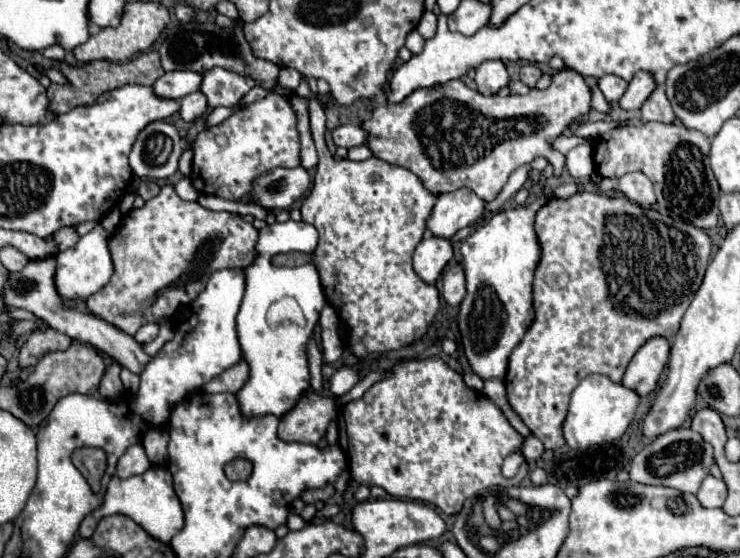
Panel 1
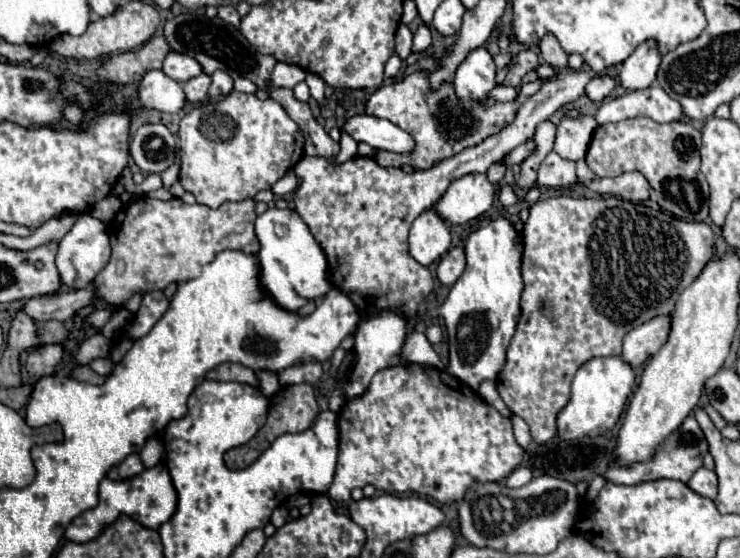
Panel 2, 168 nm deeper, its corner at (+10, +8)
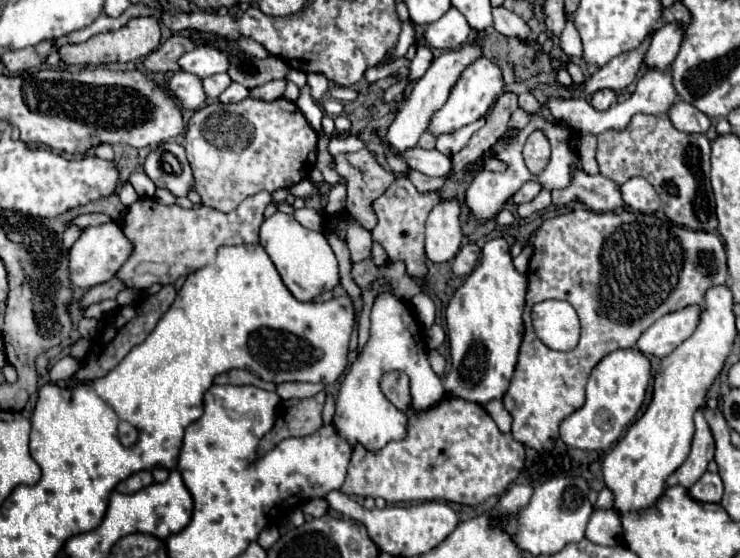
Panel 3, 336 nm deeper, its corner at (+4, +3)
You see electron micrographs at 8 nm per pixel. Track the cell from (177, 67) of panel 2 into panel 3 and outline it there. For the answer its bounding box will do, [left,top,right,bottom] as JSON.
[180,45,228,79]

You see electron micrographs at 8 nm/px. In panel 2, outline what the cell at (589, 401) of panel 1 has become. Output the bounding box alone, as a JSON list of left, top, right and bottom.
[558,356,636,440]

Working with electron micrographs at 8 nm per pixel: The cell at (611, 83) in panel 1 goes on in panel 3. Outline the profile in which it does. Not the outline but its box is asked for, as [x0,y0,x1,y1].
[590,89,616,111]

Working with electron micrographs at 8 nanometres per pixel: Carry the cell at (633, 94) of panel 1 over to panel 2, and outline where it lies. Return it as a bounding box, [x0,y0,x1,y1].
[618,40,660,90]

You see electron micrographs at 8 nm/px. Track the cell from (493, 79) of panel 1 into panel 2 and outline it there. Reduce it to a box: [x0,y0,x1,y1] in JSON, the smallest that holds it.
[452,48,496,100]

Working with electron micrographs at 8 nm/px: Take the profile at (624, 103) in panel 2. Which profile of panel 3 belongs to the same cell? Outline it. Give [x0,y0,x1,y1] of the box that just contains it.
[668,101,712,133]

